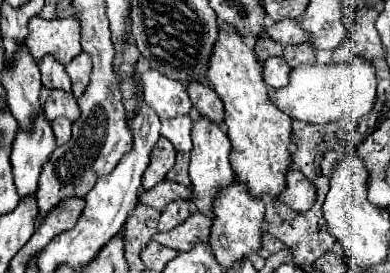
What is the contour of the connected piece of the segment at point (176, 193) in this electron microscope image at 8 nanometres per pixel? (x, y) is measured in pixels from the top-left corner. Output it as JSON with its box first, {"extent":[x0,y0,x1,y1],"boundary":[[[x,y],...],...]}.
{"extent":[139,181,193,211],"boundary":[[[161,181],[159,185],[155,185],[151,191],[143,191],[139,195],[139,201],[141,203],[149,203],[151,207],[163,211],[167,207],[167,203],[175,201],[175,199],[183,199],[183,201],[191,201],[191,195],[193,195],[193,189],[185,187],[185,185],[179,185],[175,181]]]}

